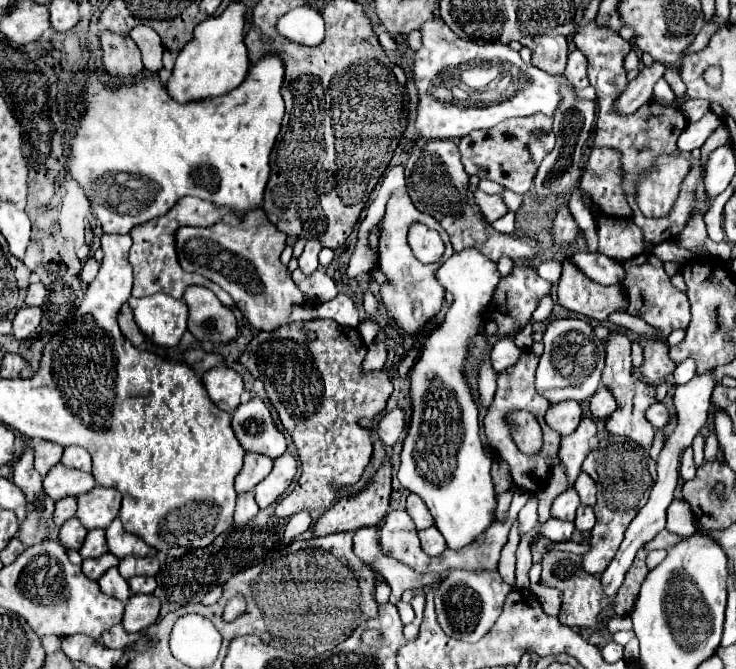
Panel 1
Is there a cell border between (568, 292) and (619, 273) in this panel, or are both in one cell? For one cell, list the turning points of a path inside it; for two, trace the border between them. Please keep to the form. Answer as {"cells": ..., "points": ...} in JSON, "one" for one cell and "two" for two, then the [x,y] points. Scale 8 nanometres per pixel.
{"cells":"two","points":[[567,258],[587,278],[597,282],[597,284],[602,284],[603,286],[622,285]]}

